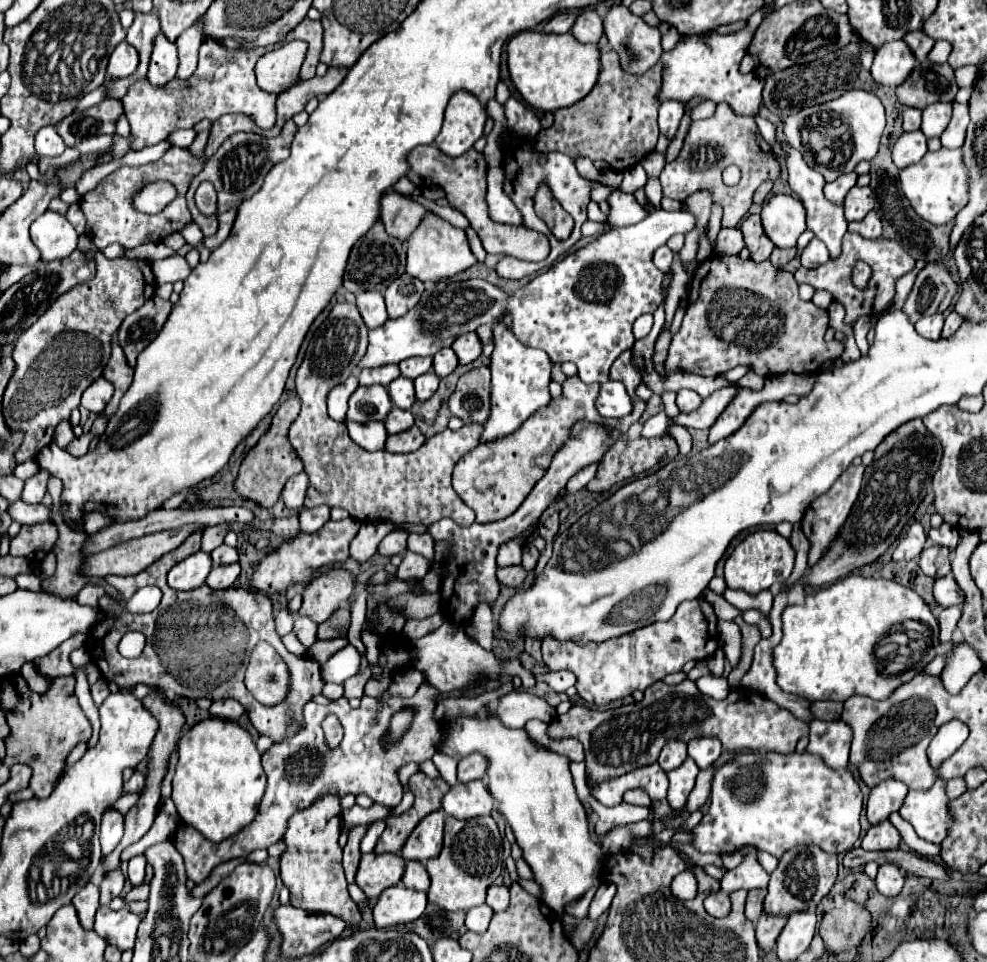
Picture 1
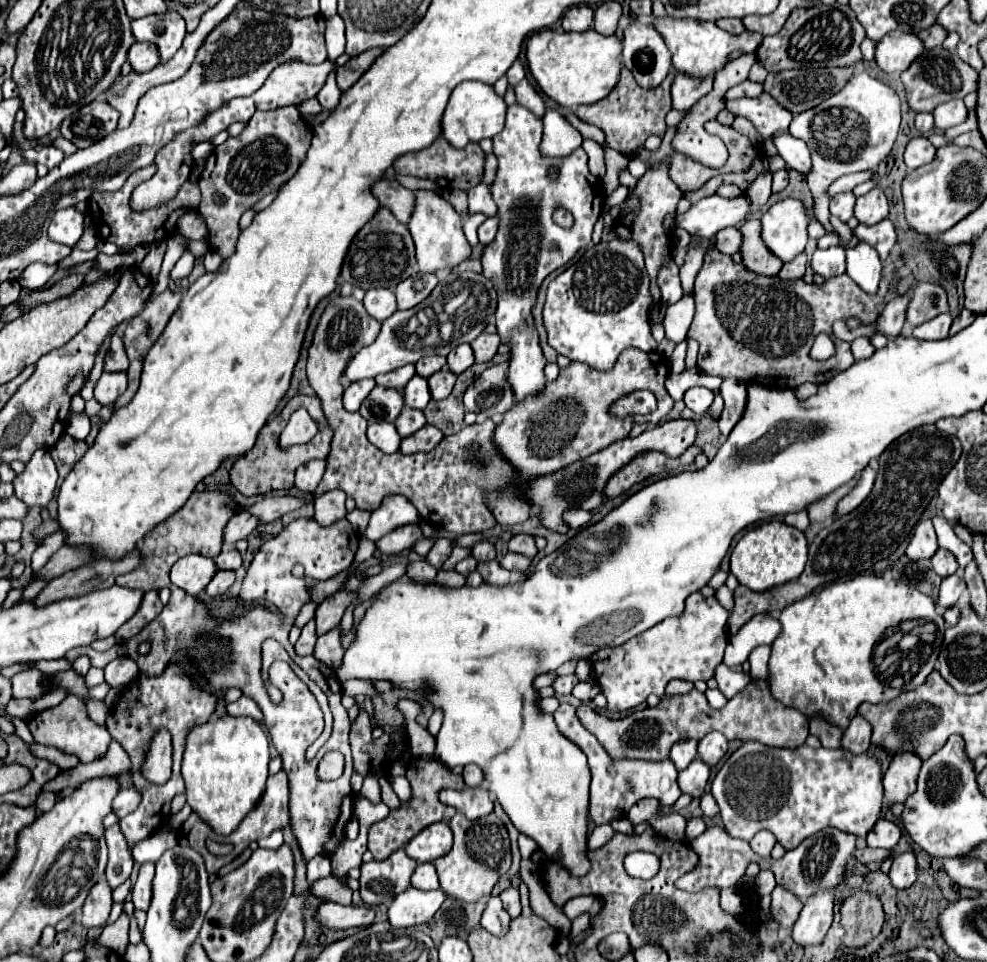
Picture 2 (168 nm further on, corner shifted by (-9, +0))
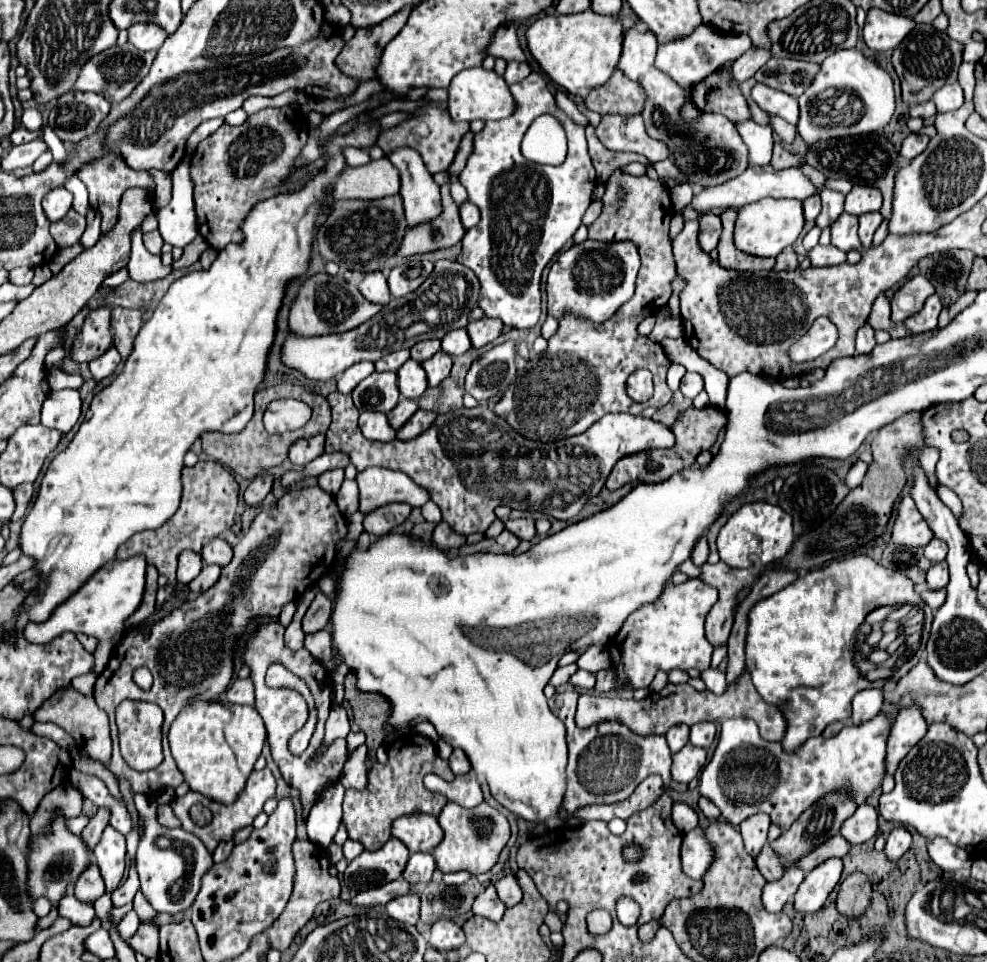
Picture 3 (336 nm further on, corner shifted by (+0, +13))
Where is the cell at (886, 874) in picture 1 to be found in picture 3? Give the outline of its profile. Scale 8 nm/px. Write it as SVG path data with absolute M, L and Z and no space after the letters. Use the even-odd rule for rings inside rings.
M898 826L894 828L890 834L888 834L888 840L886 840L886 856L890 860L898 860L912 844L912 836L910 832L904 828L904 826Z

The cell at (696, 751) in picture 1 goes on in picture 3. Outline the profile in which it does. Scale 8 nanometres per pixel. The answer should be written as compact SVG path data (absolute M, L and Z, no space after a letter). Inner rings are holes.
M702 722L702 724L694 724L690 728L690 744L700 746L700 748L708 748L716 738L716 724L714 722Z

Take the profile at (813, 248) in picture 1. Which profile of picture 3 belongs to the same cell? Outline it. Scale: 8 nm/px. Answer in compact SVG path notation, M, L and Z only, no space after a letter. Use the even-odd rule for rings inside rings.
M816 246L814 250L808 252L808 258L812 260L814 268L822 268L822 266L838 266L846 262L846 254L834 246Z

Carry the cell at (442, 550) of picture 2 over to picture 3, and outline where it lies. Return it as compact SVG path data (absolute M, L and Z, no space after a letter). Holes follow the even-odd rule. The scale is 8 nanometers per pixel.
M440 522L432 534L432 542L438 546L438 548L444 548L444 550L450 550L450 548L460 548L464 542L466 542L466 536L454 532L450 528L450 524L446 522Z

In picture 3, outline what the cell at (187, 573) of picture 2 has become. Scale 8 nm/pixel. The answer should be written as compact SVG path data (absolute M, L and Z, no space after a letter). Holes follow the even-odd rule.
M182 552L182 556L178 558L178 572L176 572L176 580L180 584L190 584L202 570L204 562L202 562L202 556L196 554L196 552Z

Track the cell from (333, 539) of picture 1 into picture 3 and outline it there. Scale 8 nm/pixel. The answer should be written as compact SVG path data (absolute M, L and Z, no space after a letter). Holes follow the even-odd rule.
M318 486L292 488L274 508L266 508L254 518L244 538L234 546L232 562L222 568L220 580L210 590L200 594L196 600L184 602L160 622L152 624L148 636L144 636L140 628L128 628L124 632L124 638L116 644L106 670L96 680L94 698L96 704L110 716L110 732L114 742L110 770L116 778L128 778L132 792L144 792L154 798L160 786L178 788L184 782L184 776L178 770L168 746L170 724L196 696L200 696L200 700L218 700L220 692L224 692L232 680L234 650L242 634L248 630L248 624L254 620L278 620L278 614L286 602L294 600L296 594L302 594L316 580L320 580L324 572L328 572L328 566L336 560L340 530L346 530L346 518L342 516L340 520L340 510L332 494L326 494ZM138 666L146 666L154 676L154 684L148 692L140 690L132 682L132 672ZM126 698L153 702L160 706L164 714L164 759L154 770L136 772L126 766L126 760L120 756L114 710Z

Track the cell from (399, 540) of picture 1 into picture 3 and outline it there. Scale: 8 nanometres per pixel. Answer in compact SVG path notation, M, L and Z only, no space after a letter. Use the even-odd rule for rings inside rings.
M386 504L380 506L378 510L372 510L370 514L364 516L364 530L376 536L384 536L388 532L392 532L398 524L402 524L408 514L410 514L410 506L408 504Z

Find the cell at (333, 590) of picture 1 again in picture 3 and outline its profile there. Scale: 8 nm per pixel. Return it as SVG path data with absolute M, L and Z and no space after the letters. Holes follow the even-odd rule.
M318 592L314 602L310 604L308 612L304 614L302 630L306 634L314 634L314 632L324 630L328 626L328 622L330 622L330 614L332 614L332 602L322 592Z

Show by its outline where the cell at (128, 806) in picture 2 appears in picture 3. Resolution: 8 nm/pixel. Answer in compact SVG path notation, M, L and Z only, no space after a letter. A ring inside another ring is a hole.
M100 808L98 814L96 814L96 816L86 824L86 828L82 830L82 838L84 838L88 850L92 850L92 848L98 844L98 838L102 836L102 830L106 828L108 818L110 818L110 812L108 812L106 808Z

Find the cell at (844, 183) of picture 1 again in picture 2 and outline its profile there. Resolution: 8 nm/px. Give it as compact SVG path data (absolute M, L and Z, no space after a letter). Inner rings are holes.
M847 191L847 193L839 193L831 199L831 205L829 205L829 211L831 215L835 215L837 219L841 221L849 221L853 217L853 205L855 205L855 195L853 191Z

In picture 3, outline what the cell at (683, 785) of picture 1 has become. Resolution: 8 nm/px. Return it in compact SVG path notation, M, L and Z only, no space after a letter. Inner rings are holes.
M686 744L678 754L672 756L672 780L690 782L700 774L706 764L706 750Z

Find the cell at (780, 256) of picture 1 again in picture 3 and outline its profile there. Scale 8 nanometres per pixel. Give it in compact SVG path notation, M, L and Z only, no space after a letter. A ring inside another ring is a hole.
M786 248L780 256L776 256L776 264L774 264L776 272L794 270L794 268L798 268L798 260L796 260L796 252L792 248Z

